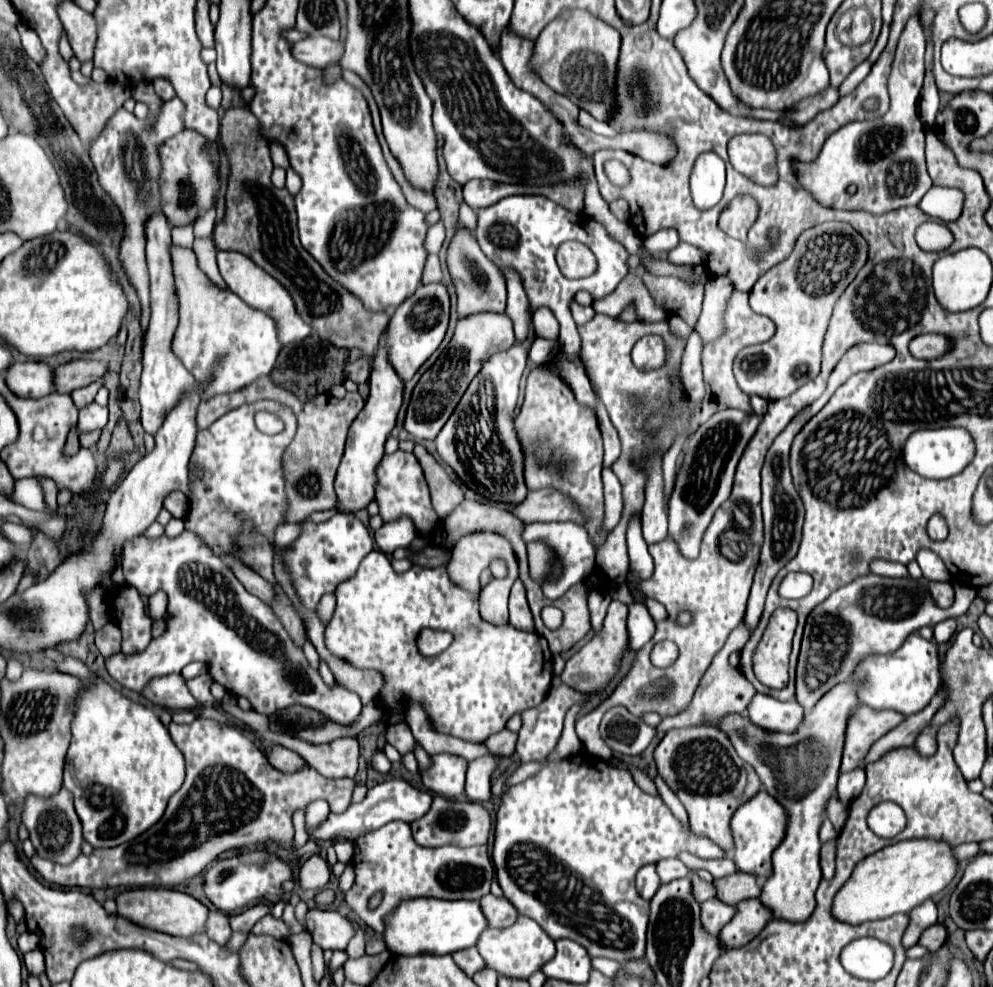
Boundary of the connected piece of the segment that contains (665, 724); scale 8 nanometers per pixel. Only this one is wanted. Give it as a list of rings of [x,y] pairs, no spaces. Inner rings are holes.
[[[717,654],[715,660],[711,662],[711,666],[707,668],[705,676],[701,678],[701,684],[699,684],[689,708],[675,718],[663,718],[657,726],[657,730],[667,732],[671,728],[681,728],[681,726],[699,726],[705,720],[717,720],[729,712],[745,712],[753,694],[755,694],[755,688],[751,686],[749,680],[745,680],[741,670],[737,670],[735,666],[729,664],[727,658],[719,658],[719,654]]]

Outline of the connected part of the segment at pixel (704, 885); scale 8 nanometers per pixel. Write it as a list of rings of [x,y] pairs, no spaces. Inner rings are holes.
[[[695,874],[691,876],[691,882],[693,882],[693,894],[699,902],[705,902],[709,898],[715,898],[715,892],[713,892],[713,886],[701,878],[697,878]]]

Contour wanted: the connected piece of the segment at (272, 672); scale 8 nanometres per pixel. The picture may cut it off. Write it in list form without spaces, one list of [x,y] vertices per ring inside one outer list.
[[[185,530],[173,540],[169,540],[167,536],[161,536],[159,540],[147,540],[139,536],[137,540],[133,540],[123,556],[123,574],[127,584],[135,586],[143,596],[151,596],[153,592],[163,590],[169,596],[167,610],[173,614],[173,618],[169,620],[165,634],[161,638],[153,638],[147,650],[135,654],[119,652],[105,660],[109,674],[121,686],[143,692],[153,678],[179,674],[189,662],[205,662],[217,682],[225,684],[231,694],[247,698],[259,714],[271,714],[279,708],[299,704],[321,712],[335,724],[351,724],[359,716],[361,698],[337,682],[333,686],[327,686],[321,674],[309,664],[303,650],[293,644],[289,632],[271,612],[271,608],[257,596],[249,594],[235,578],[235,574],[193,532]]]

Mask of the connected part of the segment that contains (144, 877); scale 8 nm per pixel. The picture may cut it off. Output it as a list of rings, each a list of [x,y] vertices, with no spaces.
[[[197,718],[187,726],[171,722],[169,734],[185,756],[187,778],[171,796],[161,820],[131,842],[107,850],[93,850],[91,856],[81,854],[71,864],[57,864],[33,854],[31,864],[45,882],[67,888],[173,888],[197,876],[213,858],[231,848],[243,848],[269,838],[289,848],[293,840],[291,814],[313,800],[327,800],[331,812],[345,812],[351,804],[354,779],[323,778],[311,766],[295,774],[279,772],[269,764],[259,746],[235,726]]]

